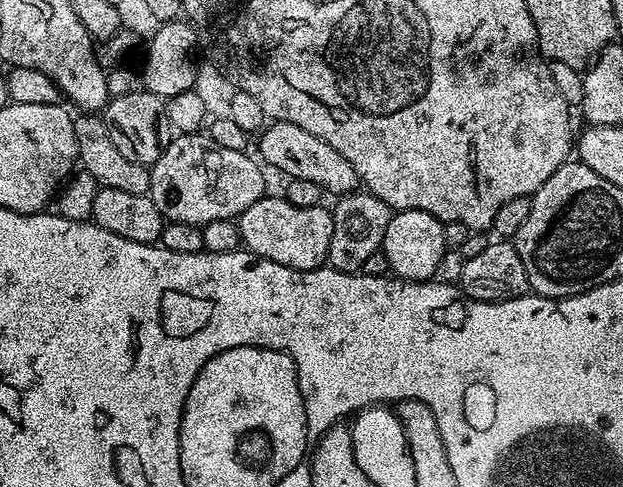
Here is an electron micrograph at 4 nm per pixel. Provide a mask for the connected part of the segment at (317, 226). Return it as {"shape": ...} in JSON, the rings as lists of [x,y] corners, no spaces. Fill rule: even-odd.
{"shape":[[[265,195],[237,218],[239,240],[247,252],[281,263],[281,267],[293,267],[297,271],[322,269],[327,265],[329,239],[333,239],[331,214],[332,210],[323,205],[293,207],[286,196]]]}

